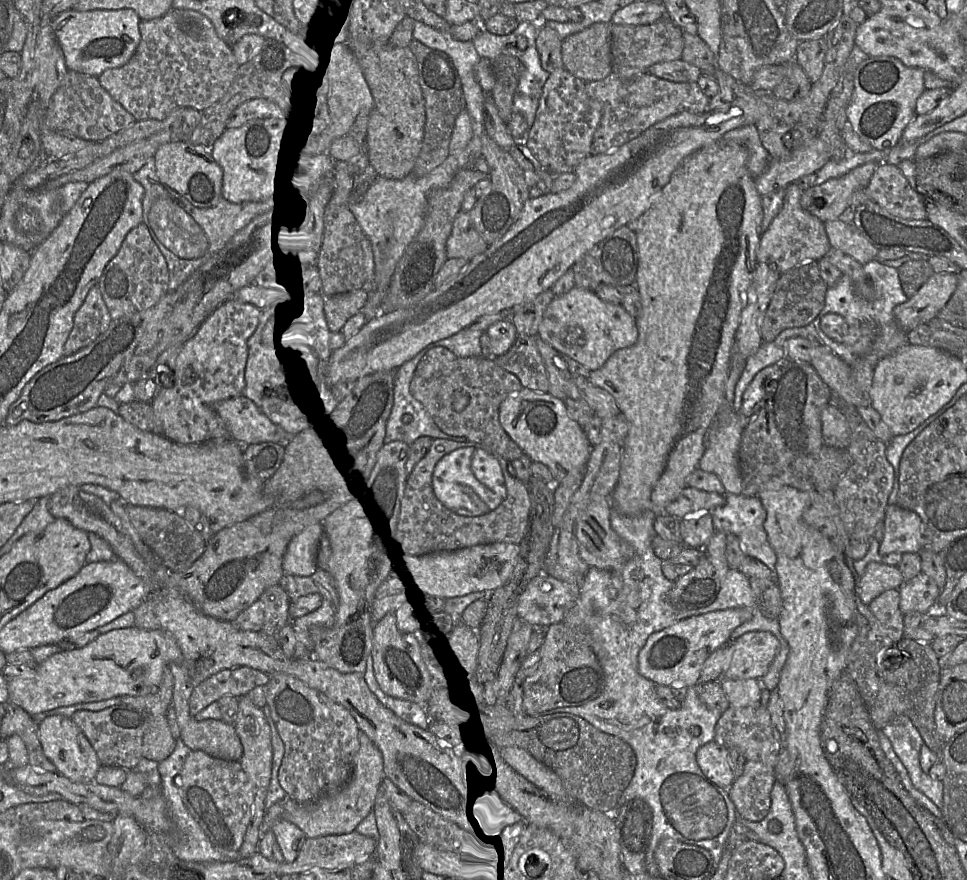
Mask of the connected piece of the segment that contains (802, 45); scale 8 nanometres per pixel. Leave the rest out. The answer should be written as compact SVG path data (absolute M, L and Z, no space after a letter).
M825 38L799 42L794 61L805 72L811 83L817 82L823 72L827 44Z

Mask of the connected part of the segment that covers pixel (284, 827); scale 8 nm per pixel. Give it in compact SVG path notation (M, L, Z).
M283 801L266 810L261 826L261 835L272 830L286 863L293 862L302 849L307 836L295 824L281 818Z

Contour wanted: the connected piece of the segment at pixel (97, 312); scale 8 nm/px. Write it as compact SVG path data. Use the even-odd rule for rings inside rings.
M94 285L86 295L83 303L76 311L73 318L73 326L64 344L64 356L69 356L93 342L108 328L112 318L106 306L98 285Z

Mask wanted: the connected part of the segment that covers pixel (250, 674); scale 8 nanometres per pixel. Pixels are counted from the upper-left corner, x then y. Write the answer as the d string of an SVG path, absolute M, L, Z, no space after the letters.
M250 667L222 670L201 682L191 693L189 713L192 717L223 696L245 696L258 686L265 686L269 675Z

